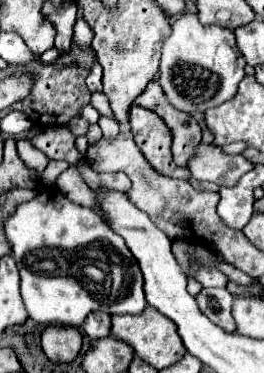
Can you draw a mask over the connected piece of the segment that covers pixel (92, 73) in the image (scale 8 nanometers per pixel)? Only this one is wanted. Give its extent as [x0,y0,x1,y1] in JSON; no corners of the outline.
[87,62,103,93]

